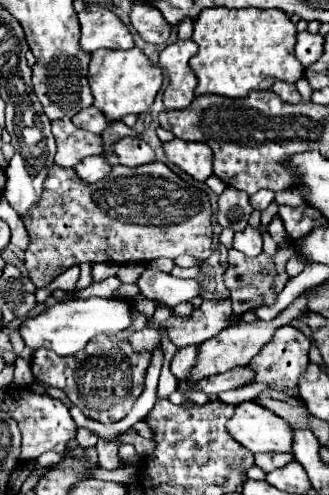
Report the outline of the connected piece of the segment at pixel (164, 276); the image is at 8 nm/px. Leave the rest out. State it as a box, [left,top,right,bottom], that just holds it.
[137,269,201,307]

